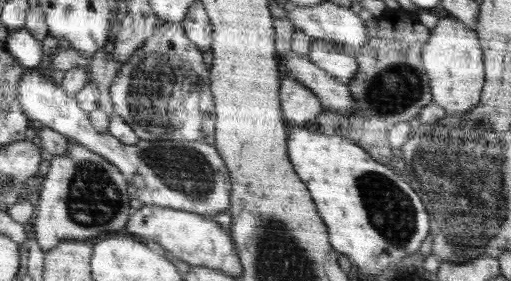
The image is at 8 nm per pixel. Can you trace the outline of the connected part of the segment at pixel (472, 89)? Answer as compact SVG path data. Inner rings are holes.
M451 16L439 19L431 30L427 47L423 47L422 60L427 63L427 76L431 91L435 91L435 103L446 113L462 114L478 105L485 78L482 49L475 31Z

